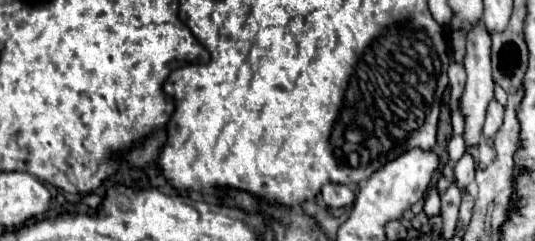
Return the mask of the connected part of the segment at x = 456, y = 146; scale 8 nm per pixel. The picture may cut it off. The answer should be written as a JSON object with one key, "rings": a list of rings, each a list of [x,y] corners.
{"rings":[[[464,134],[460,136],[452,136],[450,144],[448,144],[448,154],[450,154],[450,162],[456,164],[456,160],[466,152],[466,138]]]}

